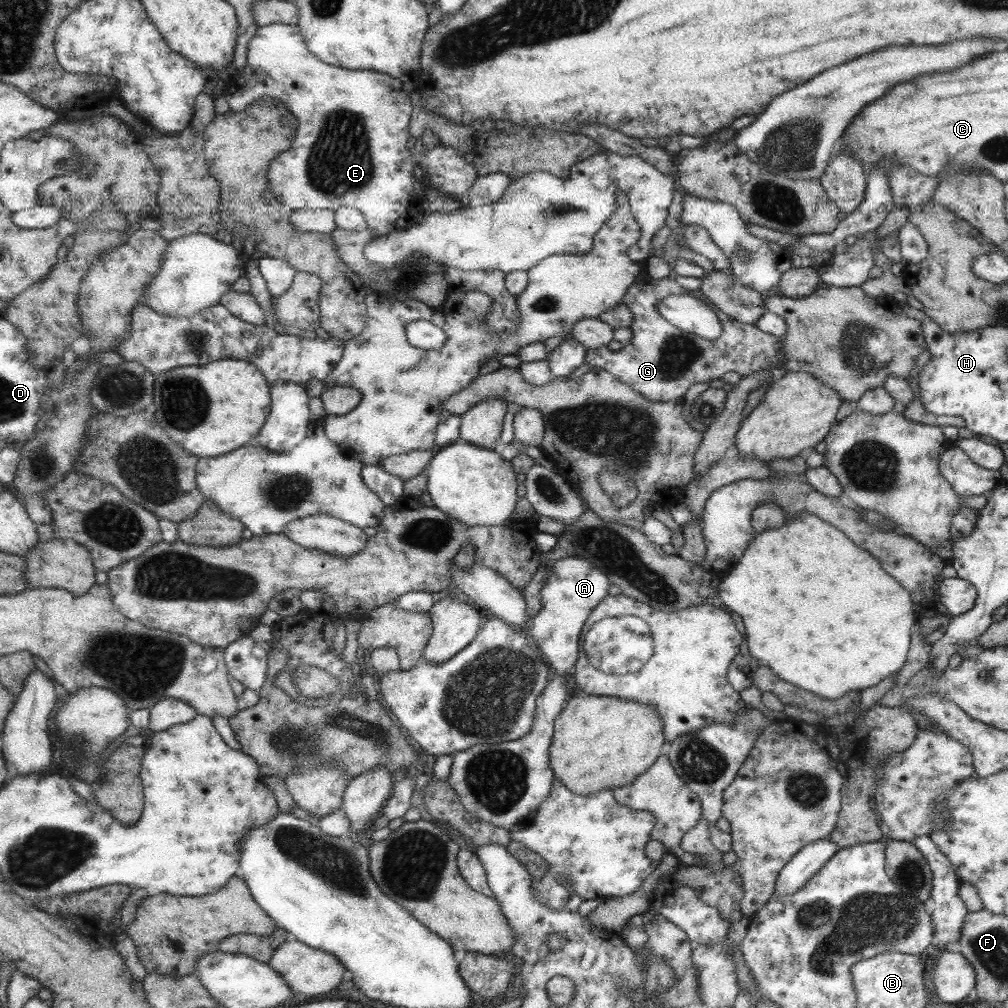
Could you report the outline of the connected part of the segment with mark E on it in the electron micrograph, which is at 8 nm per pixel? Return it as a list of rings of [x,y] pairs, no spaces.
[[[282,23],[269,24],[268,26],[258,28],[257,32],[258,34],[255,35],[255,38],[248,43],[247,63],[244,70],[238,75],[228,75],[228,80],[222,95],[230,102],[230,110],[232,112],[244,111],[244,109],[254,103],[255,100],[262,98],[262,95],[272,96],[276,98],[276,100],[280,100],[296,118],[298,131],[296,131],[296,137],[294,137],[291,147],[287,151],[280,152],[280,154],[272,160],[270,170],[267,174],[270,178],[272,192],[279,197],[280,201],[283,201],[285,205],[292,208],[292,210],[318,208],[335,211],[338,207],[354,207],[364,215],[367,228],[370,228],[376,237],[383,237],[389,232],[417,224],[421,216],[418,216],[418,214],[420,214],[418,210],[412,210],[412,208],[416,208],[416,202],[412,200],[412,192],[414,192],[414,178],[412,178],[413,154],[410,154],[408,148],[406,148],[411,133],[410,116],[412,116],[412,114],[410,114],[410,112],[415,108],[414,102],[410,102],[410,98],[408,98],[409,87],[396,77],[388,76],[388,73],[372,72],[370,70],[348,70],[347,68],[340,68],[336,65],[321,61],[319,57],[307,47],[306,37],[297,25]]]

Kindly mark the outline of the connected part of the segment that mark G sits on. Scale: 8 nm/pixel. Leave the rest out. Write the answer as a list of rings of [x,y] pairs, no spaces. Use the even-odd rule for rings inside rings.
[[[647,276],[636,280],[623,300],[633,314],[633,324],[630,326],[632,339],[617,352],[610,351],[607,346],[590,350],[587,362],[591,368],[611,372],[612,376],[623,384],[630,385],[648,401],[664,403],[682,401],[692,385],[719,380],[727,372],[737,372],[745,377],[769,368],[776,369],[782,364],[783,344],[778,337],[763,332],[758,325],[732,320],[722,310],[718,310],[700,289],[691,290],[688,295],[700,299],[712,308],[722,326],[721,336],[710,341],[669,324],[657,307],[666,296],[672,295],[672,290],[667,286],[668,279]]]

